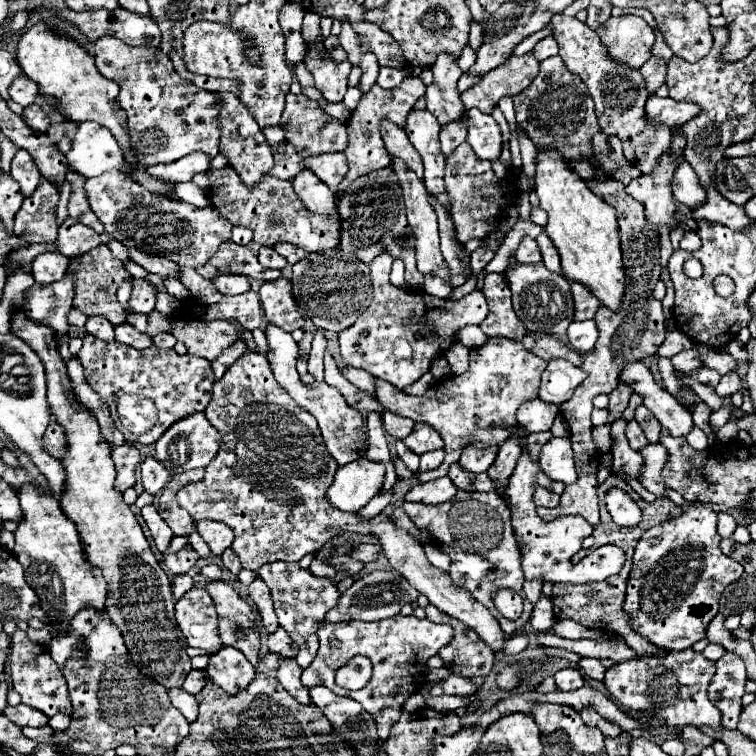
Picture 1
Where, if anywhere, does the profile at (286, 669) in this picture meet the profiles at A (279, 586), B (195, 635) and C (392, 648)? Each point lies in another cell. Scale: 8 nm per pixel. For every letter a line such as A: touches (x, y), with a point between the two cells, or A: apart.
A: touches (298, 664)
B: apart
C: touches (301, 682)

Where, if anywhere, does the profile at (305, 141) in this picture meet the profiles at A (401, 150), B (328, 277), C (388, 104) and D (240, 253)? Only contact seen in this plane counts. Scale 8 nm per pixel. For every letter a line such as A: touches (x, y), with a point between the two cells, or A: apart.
A: apart
B: apart
C: touches (347, 136)
D: apart

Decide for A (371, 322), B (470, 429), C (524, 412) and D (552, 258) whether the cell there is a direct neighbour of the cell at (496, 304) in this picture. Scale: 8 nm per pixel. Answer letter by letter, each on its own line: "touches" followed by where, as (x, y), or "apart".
A: touches (487, 307)
B: touches (505, 337)
C: apart
D: apart

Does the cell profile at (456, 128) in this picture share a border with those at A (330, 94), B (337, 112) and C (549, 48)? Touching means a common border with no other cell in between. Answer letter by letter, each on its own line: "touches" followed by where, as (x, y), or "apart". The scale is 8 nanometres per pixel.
A: apart
B: apart
C: apart

